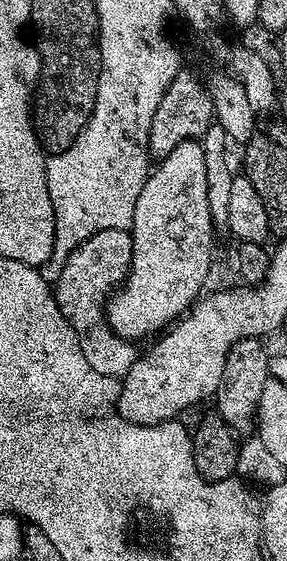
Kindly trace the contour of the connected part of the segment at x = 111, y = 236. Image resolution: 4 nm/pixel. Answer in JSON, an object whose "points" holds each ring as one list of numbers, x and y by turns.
{"points":[[106,228,102,232,94,232,90,240,86,240,66,260,58,280,54,283,56,303,66,316,70,328,78,336,78,344,82,344,82,356,90,363,90,368,102,376,120,380,136,362,138,350,126,338,120,338,108,327,108,299,124,281,132,259,132,235,129,231,118,228]]}

